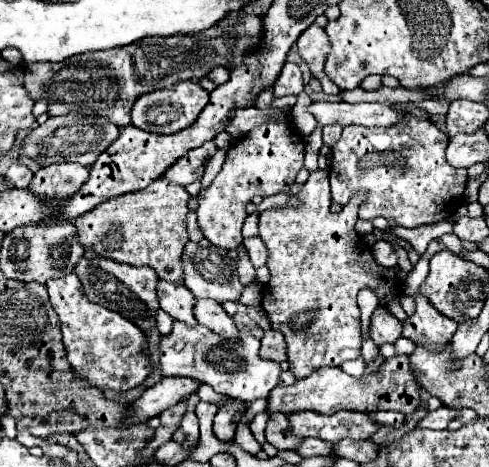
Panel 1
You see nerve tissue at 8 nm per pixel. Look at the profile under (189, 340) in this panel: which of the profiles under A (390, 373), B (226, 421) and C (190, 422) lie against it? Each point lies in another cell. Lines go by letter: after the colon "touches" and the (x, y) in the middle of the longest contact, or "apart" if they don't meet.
A: touches (271, 390)
B: touches (238, 400)
C: apart

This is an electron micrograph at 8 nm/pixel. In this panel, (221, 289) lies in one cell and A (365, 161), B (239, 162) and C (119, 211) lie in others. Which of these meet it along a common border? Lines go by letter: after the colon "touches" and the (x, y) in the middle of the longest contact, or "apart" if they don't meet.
A: apart
B: touches (215, 244)
C: touches (182, 263)

